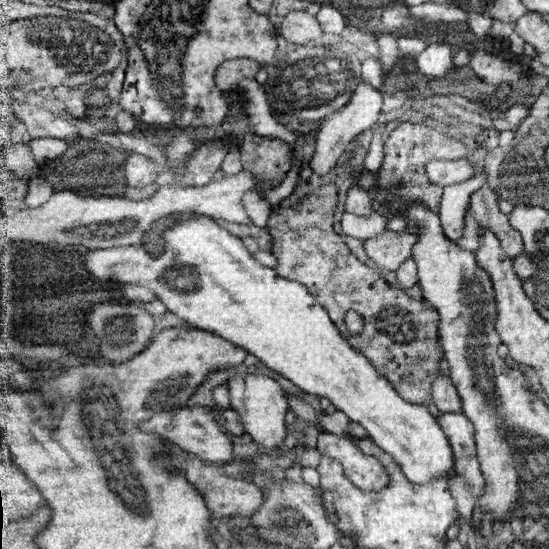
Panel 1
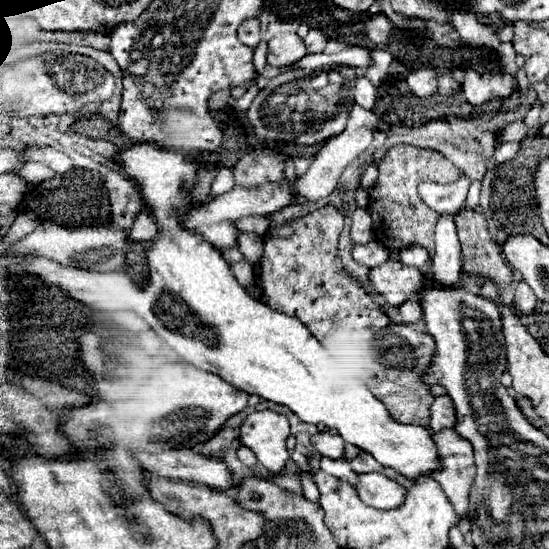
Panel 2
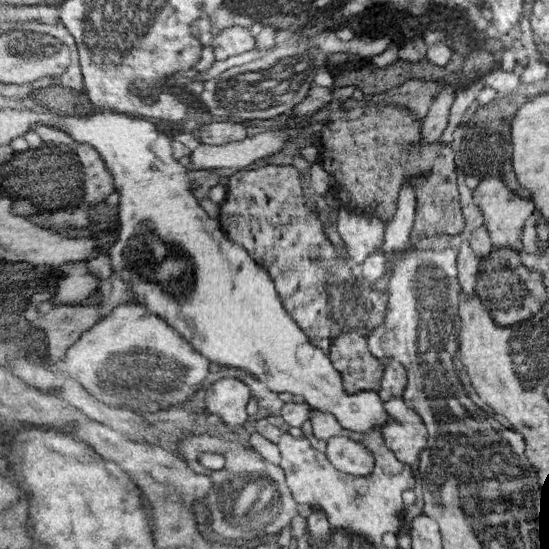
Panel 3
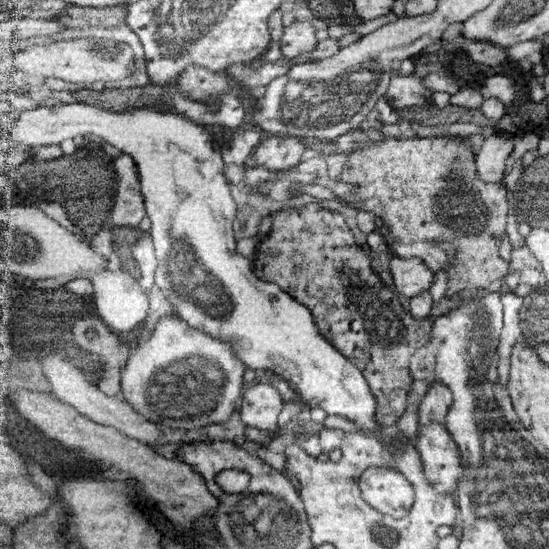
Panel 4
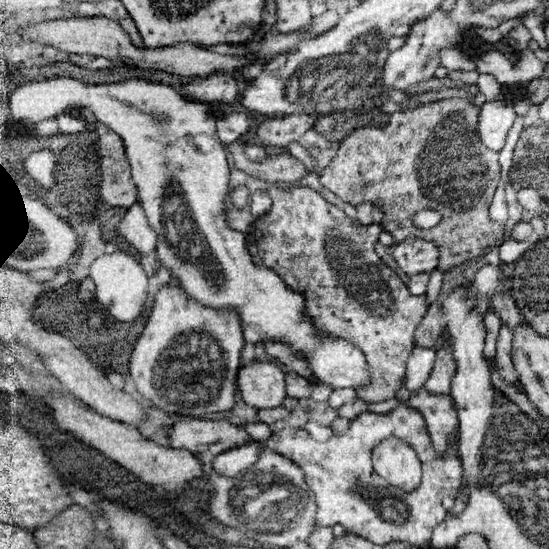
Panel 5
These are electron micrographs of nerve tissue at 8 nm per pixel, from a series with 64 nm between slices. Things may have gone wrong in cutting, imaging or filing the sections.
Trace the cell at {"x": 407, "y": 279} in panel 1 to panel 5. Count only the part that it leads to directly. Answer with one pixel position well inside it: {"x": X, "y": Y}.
{"x": 418, "y": 285}

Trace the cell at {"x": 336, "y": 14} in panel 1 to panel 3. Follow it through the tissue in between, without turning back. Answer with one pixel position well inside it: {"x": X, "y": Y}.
{"x": 265, "y": 40}

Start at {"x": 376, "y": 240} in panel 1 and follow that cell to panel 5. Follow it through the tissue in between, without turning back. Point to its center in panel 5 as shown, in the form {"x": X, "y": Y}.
{"x": 418, "y": 258}

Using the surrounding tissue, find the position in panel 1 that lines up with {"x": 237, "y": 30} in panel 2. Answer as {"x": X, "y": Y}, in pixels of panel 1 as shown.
{"x": 249, "y": 0}

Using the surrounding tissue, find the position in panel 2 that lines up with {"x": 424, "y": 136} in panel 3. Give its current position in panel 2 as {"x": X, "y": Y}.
{"x": 457, "y": 184}

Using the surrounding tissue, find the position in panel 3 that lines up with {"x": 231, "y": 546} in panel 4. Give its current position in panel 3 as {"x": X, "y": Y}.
{"x": 215, "y": 523}

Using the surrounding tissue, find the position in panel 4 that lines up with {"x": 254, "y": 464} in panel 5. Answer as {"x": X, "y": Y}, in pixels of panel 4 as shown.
{"x": 249, "y": 483}

